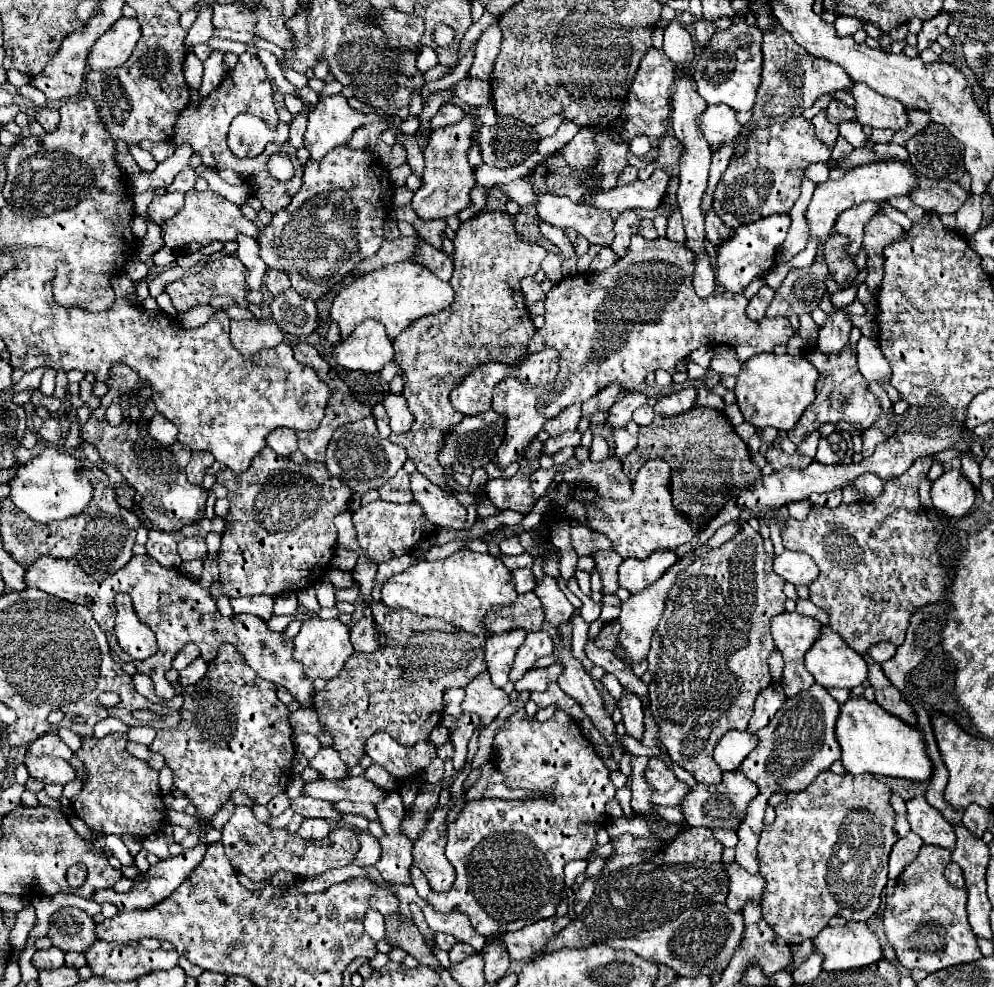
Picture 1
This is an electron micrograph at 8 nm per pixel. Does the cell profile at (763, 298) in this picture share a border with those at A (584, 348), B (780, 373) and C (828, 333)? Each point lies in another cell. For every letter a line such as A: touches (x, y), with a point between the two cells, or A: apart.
A: touches (749, 317)
B: apart
C: apart

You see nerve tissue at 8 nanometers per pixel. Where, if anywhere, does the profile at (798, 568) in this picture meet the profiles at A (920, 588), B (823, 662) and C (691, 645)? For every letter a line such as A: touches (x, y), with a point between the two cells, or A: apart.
A: touches (811, 558)
B: apart
C: touches (776, 572)

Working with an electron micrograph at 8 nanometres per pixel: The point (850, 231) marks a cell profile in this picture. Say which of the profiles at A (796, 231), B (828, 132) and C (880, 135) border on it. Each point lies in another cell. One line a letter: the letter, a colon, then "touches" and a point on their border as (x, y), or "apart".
A: apart
B: apart
C: apart

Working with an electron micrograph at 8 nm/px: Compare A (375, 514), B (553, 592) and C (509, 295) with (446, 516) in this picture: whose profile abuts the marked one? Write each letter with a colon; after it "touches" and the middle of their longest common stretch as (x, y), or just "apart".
A: touches (424, 514)
B: apart
C: touches (429, 479)

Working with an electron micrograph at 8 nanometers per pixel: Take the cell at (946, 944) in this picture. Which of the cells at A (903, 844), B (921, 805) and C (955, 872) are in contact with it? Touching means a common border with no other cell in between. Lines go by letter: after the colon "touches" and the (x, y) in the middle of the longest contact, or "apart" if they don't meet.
A: touches (909, 863)
B: touches (937, 846)
C: touches (948, 880)

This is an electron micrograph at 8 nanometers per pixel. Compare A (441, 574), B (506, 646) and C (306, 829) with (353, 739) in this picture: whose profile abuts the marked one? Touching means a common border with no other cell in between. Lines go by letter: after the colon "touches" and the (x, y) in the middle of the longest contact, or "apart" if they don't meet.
A: touches (434, 617)
B: touches (483, 655)
C: apart

